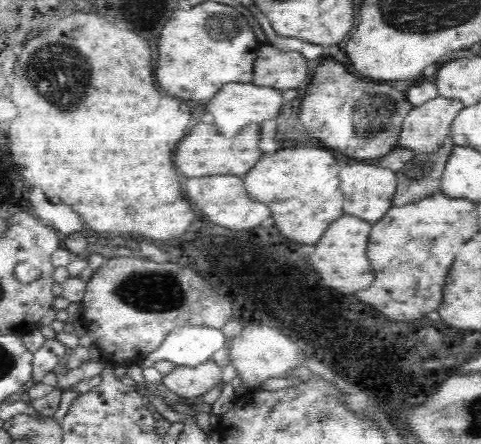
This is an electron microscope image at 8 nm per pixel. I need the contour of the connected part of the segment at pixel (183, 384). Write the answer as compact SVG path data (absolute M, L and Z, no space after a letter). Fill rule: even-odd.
M210 359L194 366L174 364L161 383L184 398L196 398L220 383L221 367Z

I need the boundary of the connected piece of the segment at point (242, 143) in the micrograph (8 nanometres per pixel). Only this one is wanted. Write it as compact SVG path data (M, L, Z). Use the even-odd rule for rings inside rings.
M198 124L194 126L186 138L182 138L174 148L174 166L184 176L208 176L208 174L233 174L242 176L252 168L252 162L262 156L262 150L258 148L257 124L246 124L238 134L232 138L222 135L216 126L212 124Z

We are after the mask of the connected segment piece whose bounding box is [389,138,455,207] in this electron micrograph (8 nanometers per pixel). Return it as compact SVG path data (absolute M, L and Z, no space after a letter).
M448 138L436 152L415 153L414 158L395 170L396 188L389 199L391 206L404 206L434 194L442 194L441 174L454 145L452 138Z

